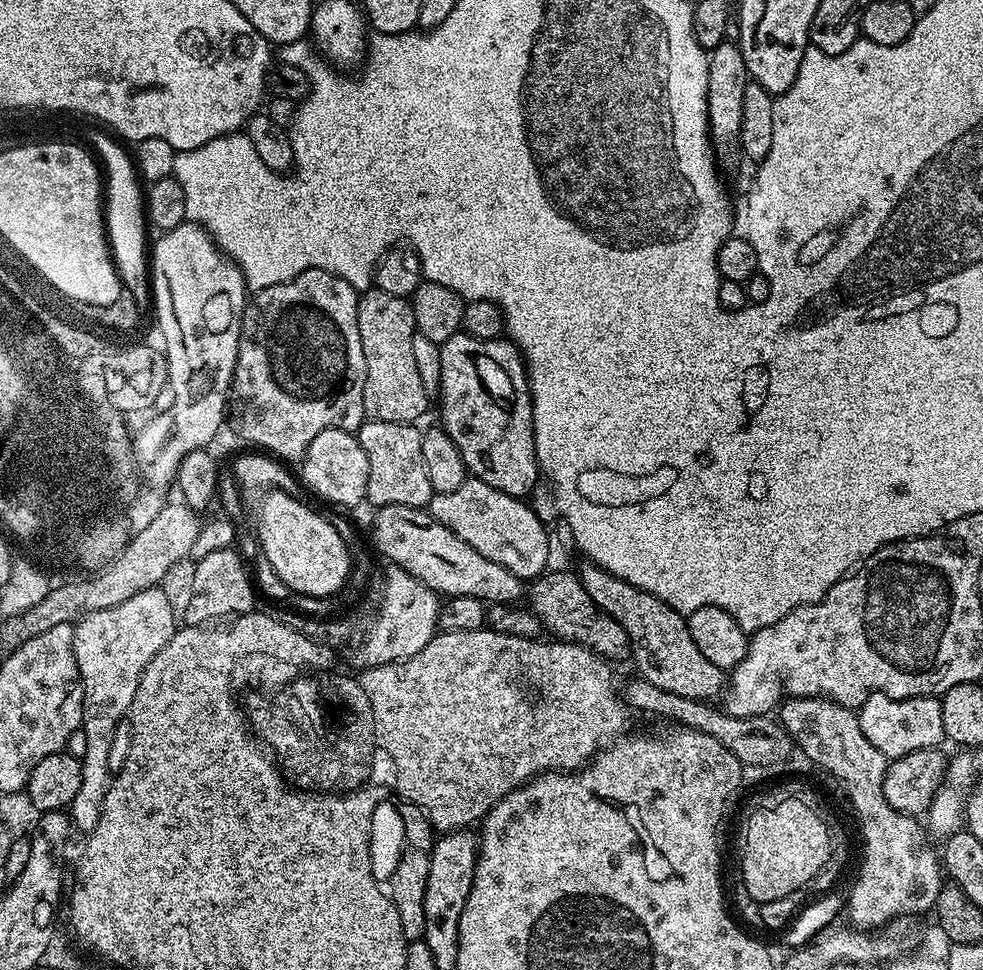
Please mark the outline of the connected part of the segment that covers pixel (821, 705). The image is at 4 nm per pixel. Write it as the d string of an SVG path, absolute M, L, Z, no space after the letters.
M798 696L785 699L779 705L779 712L779 723L783 724L792 737L795 747L799 751L801 748L818 767L833 772L844 783L844 788L848 791L848 800L852 803L857 818L860 819L860 832L864 835L864 861L860 864L860 873L857 874L856 881L852 884L852 893L848 896L846 914L848 910L848 916L852 919L849 921L857 928L880 930L900 916L916 918L919 917L919 912L931 913L936 907L936 899L942 887L941 861L937 853L936 856L932 853L932 848L928 845L929 837L921 821L915 816L894 810L890 802L886 802L884 779L890 760L882 754L882 750L870 746L870 738L862 734L859 715L851 708L835 704L833 700L825 700L823 696Z

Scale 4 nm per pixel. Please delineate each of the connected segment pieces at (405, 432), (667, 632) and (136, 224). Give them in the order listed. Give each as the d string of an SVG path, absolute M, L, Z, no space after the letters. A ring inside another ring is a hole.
M365 419L360 426L358 439L362 450L366 450L368 463L368 494L367 503L376 508L386 506L410 506L411 508L424 508L431 505L433 498L430 477L426 475L426 466L422 462L422 432L416 424L399 424L398 422L378 422Z
M585 559L583 563L578 575L586 594L626 630L632 647L631 663L636 663L635 671L644 676L646 682L654 682L654 686L662 686L662 690L670 690L670 694L680 694L682 698L709 702L725 691L725 669L714 666L714 662L698 650L694 638L690 638L685 613L674 610L662 602L662 598L654 598L654 594L646 594L646 590L638 590L638 586L630 586L630 582L602 570L593 560Z
M94 132L89 145L99 159L104 160L104 209L105 231L109 241L109 251L120 276L123 289L131 295L139 308L148 306L151 299L150 264L148 261L148 241L146 242L146 213L144 192L140 183L135 161L115 137L109 133ZM103 159L103 160L102 160ZM141 187L141 188L140 188Z

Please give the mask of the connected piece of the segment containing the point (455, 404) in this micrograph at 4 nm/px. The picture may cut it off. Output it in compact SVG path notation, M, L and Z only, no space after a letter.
M461 330L440 345L441 382L440 420L443 430L450 434L462 462L475 479L502 490L502 494L528 498L538 480L534 422L532 421L532 391L528 389L528 369L519 348L507 338L479 340Z

